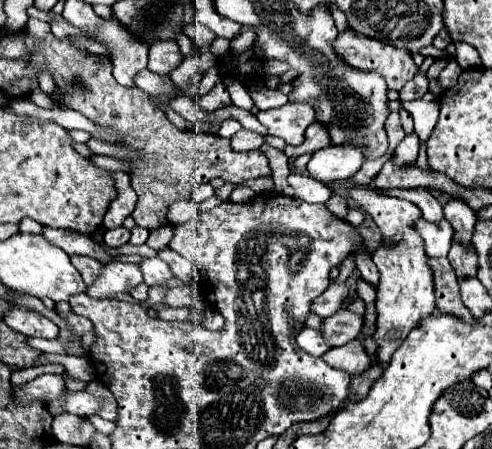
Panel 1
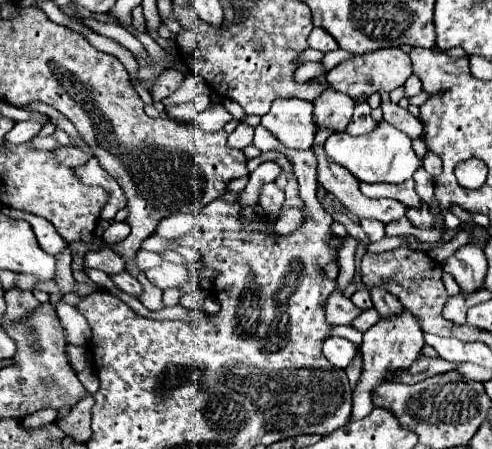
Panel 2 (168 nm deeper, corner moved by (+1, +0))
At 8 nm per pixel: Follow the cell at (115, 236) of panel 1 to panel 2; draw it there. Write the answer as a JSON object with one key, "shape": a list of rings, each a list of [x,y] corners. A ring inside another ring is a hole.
{"shape":[[[112,222],[108,230],[104,230],[102,234],[102,240],[106,244],[118,244],[122,240],[126,240],[126,236],[130,234],[130,226],[124,224],[124,222]]]}

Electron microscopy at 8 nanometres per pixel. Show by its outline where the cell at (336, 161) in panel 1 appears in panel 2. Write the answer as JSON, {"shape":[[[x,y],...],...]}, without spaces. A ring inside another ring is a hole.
{"shape":[[[380,122],[378,128],[374,128],[370,134],[364,134],[364,136],[350,136],[348,132],[332,134],[324,144],[324,152],[332,162],[344,166],[360,182],[394,182],[394,184],[398,184],[398,182],[410,180],[412,174],[420,166],[420,160],[414,154],[408,134],[396,130],[388,122]]]}

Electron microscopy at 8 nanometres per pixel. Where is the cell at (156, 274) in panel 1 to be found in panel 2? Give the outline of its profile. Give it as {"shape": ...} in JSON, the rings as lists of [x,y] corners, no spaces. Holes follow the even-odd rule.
{"shape":[[[160,262],[156,268],[150,268],[150,270],[146,272],[146,278],[148,278],[154,286],[166,290],[166,288],[178,288],[178,286],[190,282],[190,280],[194,278],[194,274],[188,272],[188,270],[186,270],[184,266],[180,266],[180,264]]]}

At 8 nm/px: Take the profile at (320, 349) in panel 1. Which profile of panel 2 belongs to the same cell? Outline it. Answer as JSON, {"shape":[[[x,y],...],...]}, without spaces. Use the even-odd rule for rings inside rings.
{"shape":[[[330,336],[322,342],[322,354],[332,364],[336,364],[336,368],[346,368],[352,362],[352,358],[356,356],[356,346],[346,338]]]}

